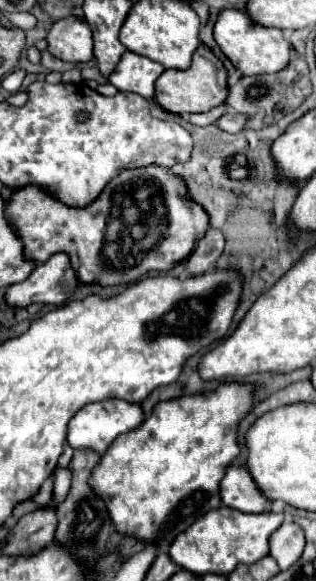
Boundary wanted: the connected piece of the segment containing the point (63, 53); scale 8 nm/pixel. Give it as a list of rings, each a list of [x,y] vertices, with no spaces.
[[[63,18],[47,34],[49,52],[65,62],[83,64],[93,58],[91,28],[81,18]]]

